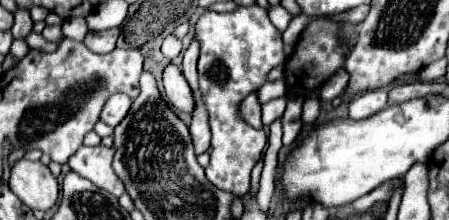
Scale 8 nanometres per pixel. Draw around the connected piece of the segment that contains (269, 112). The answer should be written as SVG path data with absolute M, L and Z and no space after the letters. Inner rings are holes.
M284 97L276 98L263 104L261 107L262 123L269 126L273 121L283 115L286 108L286 100Z

